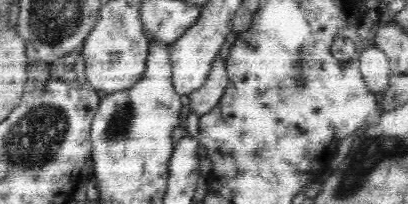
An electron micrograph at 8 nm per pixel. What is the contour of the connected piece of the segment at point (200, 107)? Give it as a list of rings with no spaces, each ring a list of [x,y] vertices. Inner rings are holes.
[[[217,56],[203,86],[188,95],[192,112],[202,118],[213,111],[219,104],[228,82],[226,59]]]

